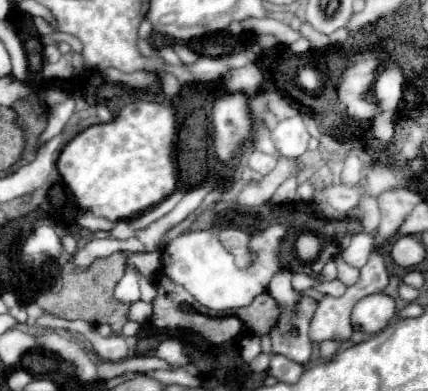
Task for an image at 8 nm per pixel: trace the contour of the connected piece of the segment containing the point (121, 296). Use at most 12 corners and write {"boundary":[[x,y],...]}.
{"boundary":[[127,269],[115,287],[123,303],[139,299],[139,271]]}

